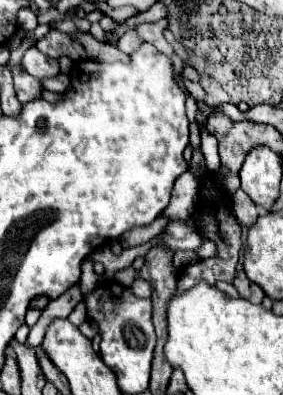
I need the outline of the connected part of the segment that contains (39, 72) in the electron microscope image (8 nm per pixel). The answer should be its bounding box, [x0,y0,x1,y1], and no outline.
[22,47,60,79]

